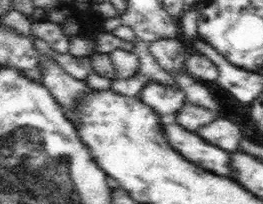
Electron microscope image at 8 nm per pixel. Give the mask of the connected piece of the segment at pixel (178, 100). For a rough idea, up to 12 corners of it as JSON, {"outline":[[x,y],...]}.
{"outline":[[152,81],[139,97],[164,119],[176,116],[185,91]]}

